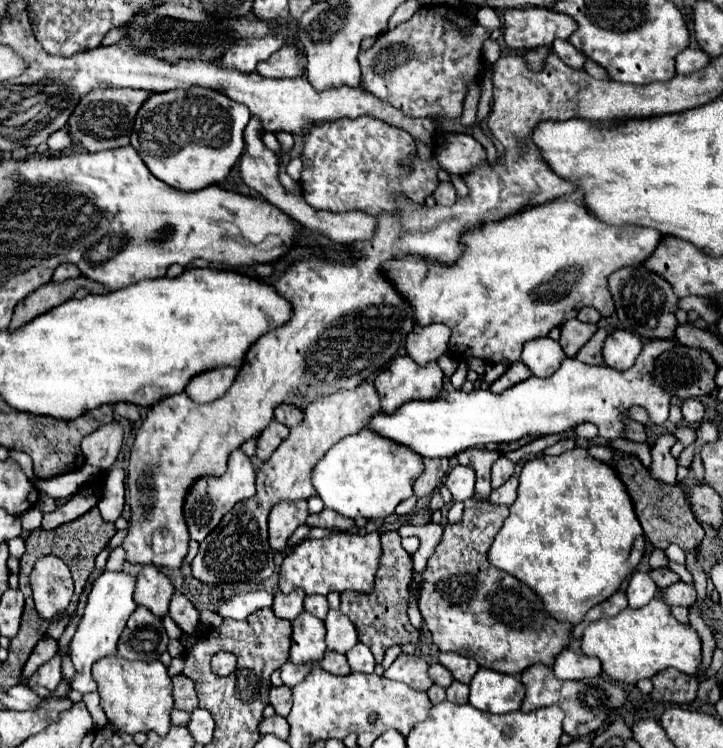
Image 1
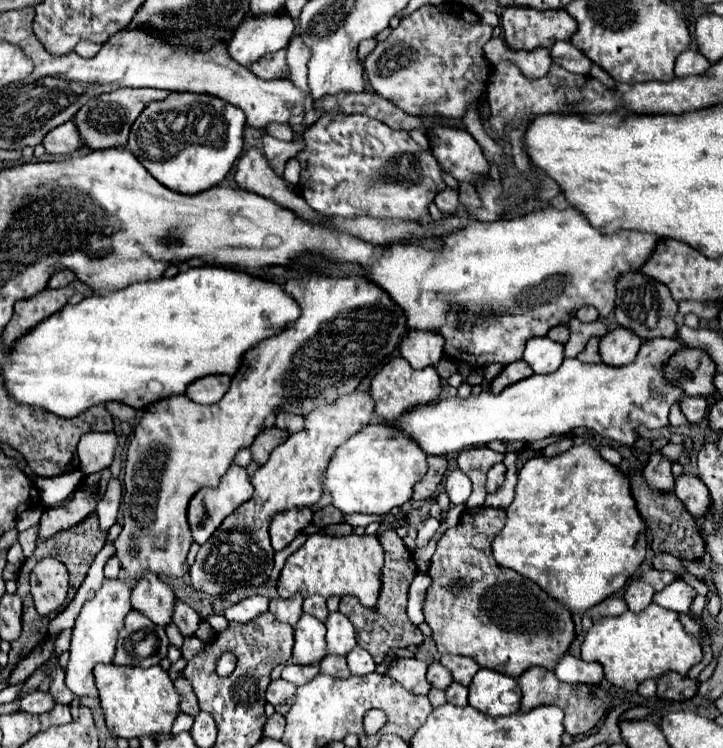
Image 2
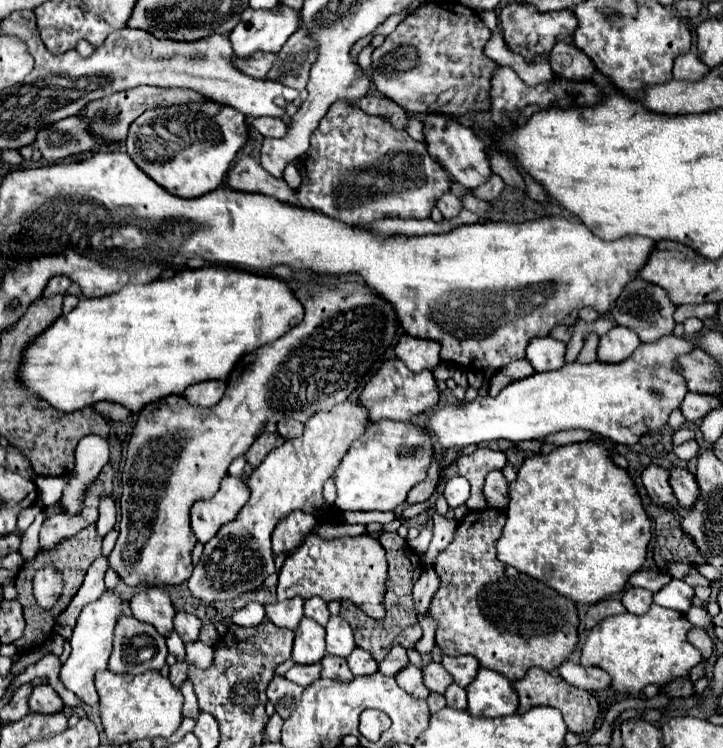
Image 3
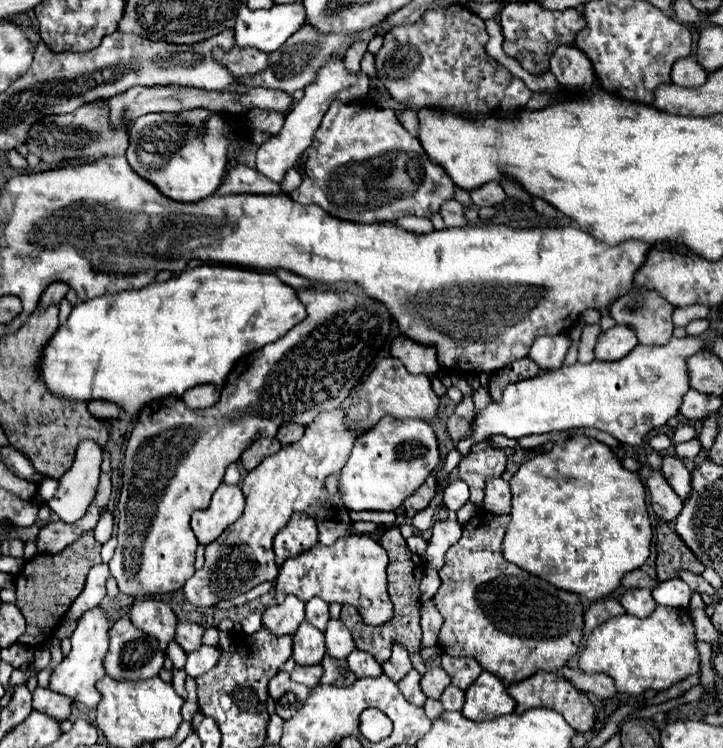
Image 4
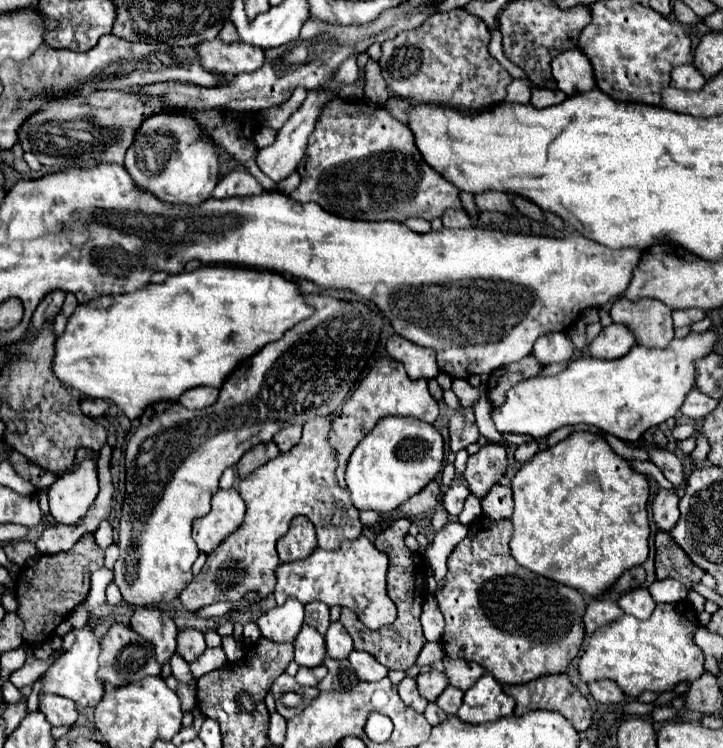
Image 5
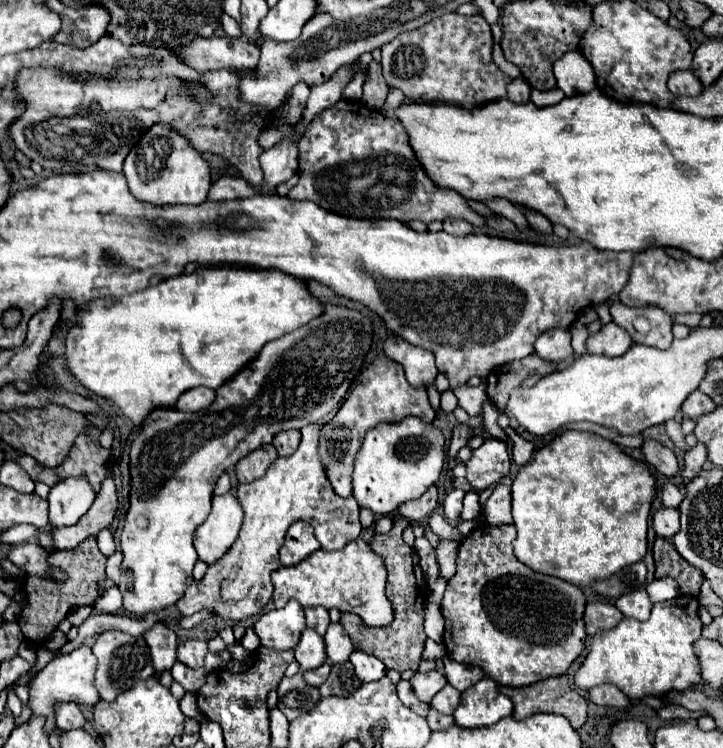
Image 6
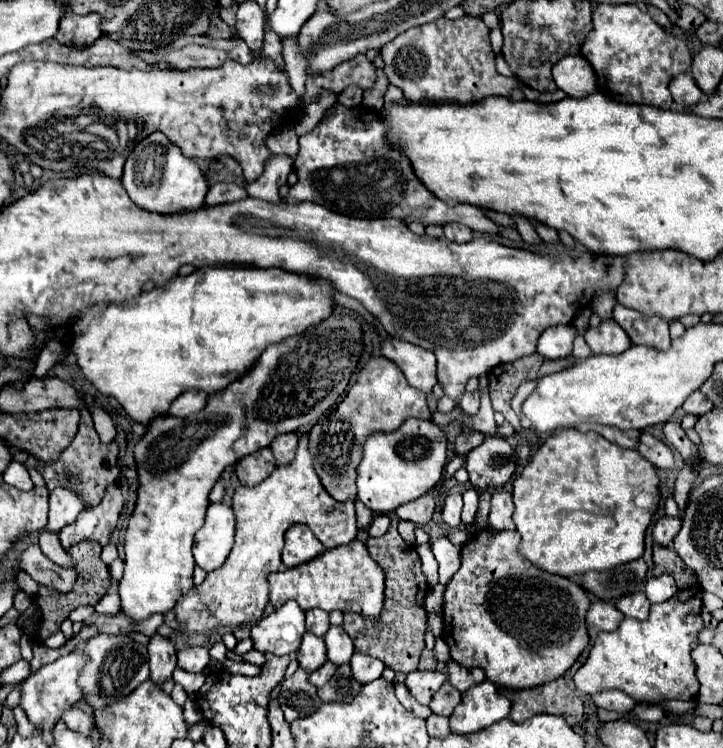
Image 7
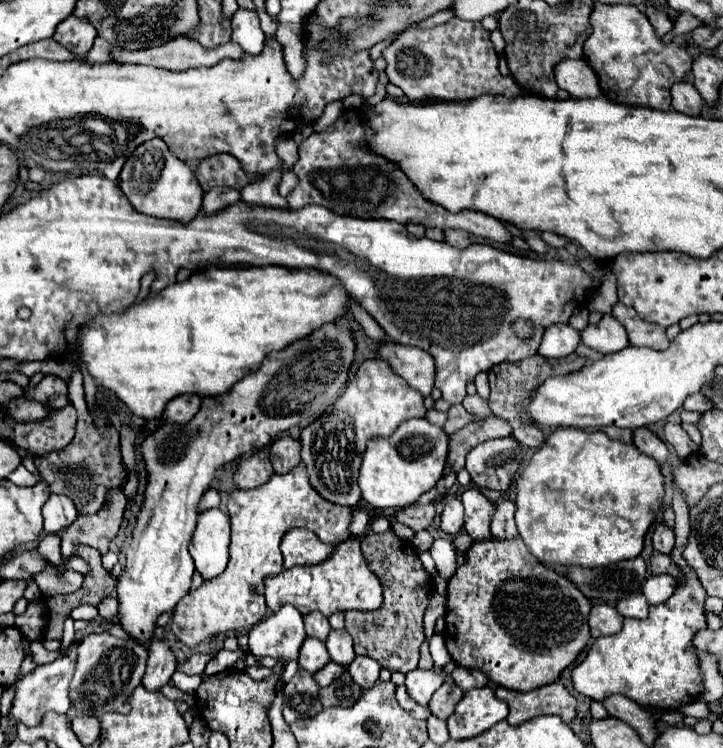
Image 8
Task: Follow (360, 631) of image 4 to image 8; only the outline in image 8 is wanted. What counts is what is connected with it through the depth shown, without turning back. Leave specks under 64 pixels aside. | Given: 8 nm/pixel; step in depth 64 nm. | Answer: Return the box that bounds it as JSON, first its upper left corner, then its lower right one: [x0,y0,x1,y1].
[346,530,434,672]

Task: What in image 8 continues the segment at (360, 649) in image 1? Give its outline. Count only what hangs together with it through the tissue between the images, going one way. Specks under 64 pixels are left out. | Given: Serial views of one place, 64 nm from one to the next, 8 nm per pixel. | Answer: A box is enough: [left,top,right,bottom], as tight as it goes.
[348,656,380,688]

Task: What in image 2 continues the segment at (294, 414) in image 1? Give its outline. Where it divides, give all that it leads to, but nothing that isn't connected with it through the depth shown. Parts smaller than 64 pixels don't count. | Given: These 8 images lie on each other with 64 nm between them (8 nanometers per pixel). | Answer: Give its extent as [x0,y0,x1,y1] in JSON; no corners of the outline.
[276,414,304,434]

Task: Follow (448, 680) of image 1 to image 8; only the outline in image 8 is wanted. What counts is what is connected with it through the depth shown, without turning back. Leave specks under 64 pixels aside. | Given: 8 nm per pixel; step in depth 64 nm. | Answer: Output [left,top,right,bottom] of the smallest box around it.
[406,668,444,704]

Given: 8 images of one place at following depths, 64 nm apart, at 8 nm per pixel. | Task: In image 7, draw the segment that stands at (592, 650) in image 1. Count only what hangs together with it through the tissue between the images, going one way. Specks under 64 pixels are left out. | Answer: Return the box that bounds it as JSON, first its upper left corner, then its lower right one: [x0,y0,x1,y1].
[574,584,704,704]

